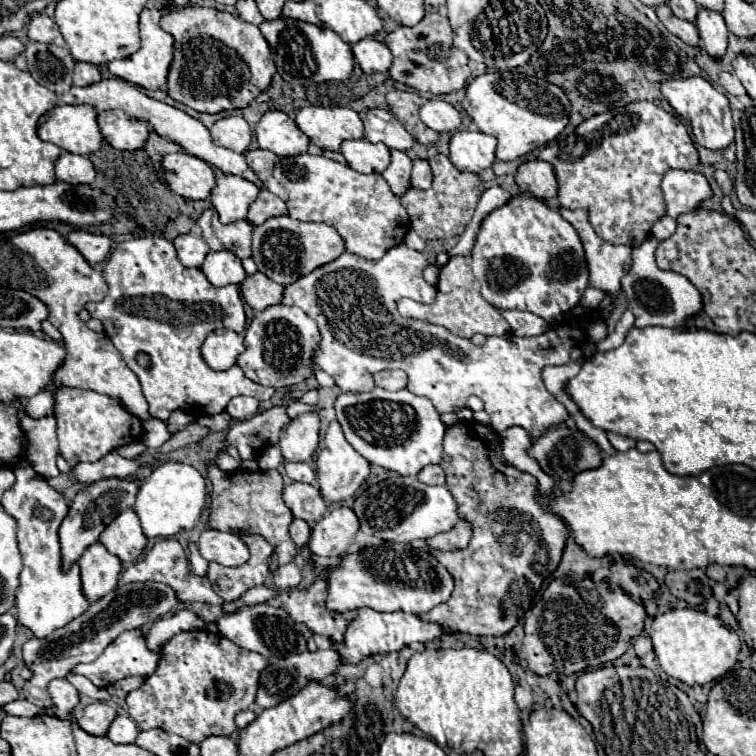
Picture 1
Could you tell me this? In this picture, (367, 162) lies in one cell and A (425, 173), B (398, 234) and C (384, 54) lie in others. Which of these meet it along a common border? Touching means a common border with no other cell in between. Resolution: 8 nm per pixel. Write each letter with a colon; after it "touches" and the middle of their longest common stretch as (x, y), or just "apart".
A: apart
B: touches (361, 171)
C: apart

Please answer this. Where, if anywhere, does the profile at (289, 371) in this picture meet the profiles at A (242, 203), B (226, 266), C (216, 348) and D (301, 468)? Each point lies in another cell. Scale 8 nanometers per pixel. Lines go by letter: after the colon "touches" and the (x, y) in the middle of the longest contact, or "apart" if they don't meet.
A: apart
B: apart
C: touches (244, 347)
D: apart

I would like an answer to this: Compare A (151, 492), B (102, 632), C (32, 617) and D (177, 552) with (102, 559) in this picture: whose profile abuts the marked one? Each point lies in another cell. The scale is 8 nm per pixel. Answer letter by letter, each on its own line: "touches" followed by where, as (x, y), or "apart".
A: apart
B: touches (105, 595)
C: touches (81, 584)
D: touches (119, 576)

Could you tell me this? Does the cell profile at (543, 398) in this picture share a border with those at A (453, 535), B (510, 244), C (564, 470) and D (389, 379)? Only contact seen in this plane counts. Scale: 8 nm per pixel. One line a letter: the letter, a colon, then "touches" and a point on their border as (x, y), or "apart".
A: apart
B: touches (557, 324)
C: touches (548, 429)
D: touches (390, 368)

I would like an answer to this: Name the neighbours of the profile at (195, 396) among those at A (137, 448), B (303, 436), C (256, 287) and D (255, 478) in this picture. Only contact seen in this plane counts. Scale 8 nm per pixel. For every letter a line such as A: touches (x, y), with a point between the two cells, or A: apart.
A: apart
B: apart
C: touches (239, 292)
D: apart

